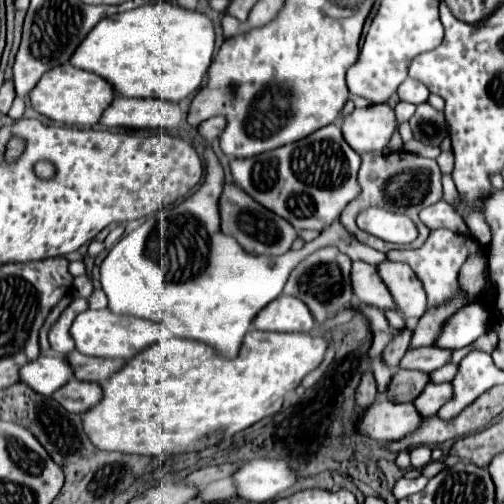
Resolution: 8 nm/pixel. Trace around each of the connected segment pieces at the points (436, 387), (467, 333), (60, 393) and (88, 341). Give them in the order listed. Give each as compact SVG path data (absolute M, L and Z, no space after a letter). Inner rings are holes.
M428 384L424 392L414 400L414 406L418 408L418 412L422 412L422 416L436 416L442 404L452 400L452 396L452 384Z
M470 302L446 322L436 346L450 350L468 346L470 342L488 332L490 318L494 320L494 314L490 316L490 308L486 308L482 302Z
M70 380L66 386L58 388L52 398L60 402L66 410L74 414L84 414L94 402L102 400L102 386L100 384L86 384L82 380Z
M104 308L104 310L84 310L82 314L78 314L70 328L70 334L76 342L76 350L86 356L132 360L138 352L142 352L142 348L158 342L160 326L154 324L152 320L134 318L126 314L114 314L108 308Z

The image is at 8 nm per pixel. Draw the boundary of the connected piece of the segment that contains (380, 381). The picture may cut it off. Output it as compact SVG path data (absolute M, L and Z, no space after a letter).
M376 358L376 360L372 362L372 374L374 374L376 384L378 384L378 392L380 392L378 396L380 396L380 398L384 398L386 388L388 388L388 384L390 384L392 376L394 376L394 370L392 370L392 368L388 368L380 358Z

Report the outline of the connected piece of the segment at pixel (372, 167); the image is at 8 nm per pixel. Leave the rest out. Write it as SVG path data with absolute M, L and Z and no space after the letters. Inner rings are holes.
M400 150L400 152L392 152L392 154L386 154L386 156L370 156L370 154L362 154L362 166L360 166L360 172L358 172L358 182L362 186L362 196L354 202L350 202L342 216L340 216L340 222L342 226L352 234L356 236L362 244L368 244L372 246L374 250L380 250L380 252L390 252L390 250L396 250L398 246L396 244L390 244L390 242L384 242L372 234L366 234L362 232L358 226L356 226L356 216L362 208L370 206L370 204L378 204L382 208L388 208L388 210L396 210L396 212L402 212L406 216L410 216L416 224L418 224L418 230L420 230L420 236L416 238L414 244L410 244L410 248L420 248L428 234L430 234L430 228L426 228L426 224L422 224L422 220L418 218L420 210L442 200L442 182L440 182L440 168L436 164L436 160L430 160L430 158L422 158L422 156L416 156L416 154L410 154L406 150Z

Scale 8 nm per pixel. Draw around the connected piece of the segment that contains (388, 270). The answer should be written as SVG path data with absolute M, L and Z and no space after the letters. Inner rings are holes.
M382 262L378 266L398 310L406 318L420 318L426 312L426 292L414 270L400 262Z

